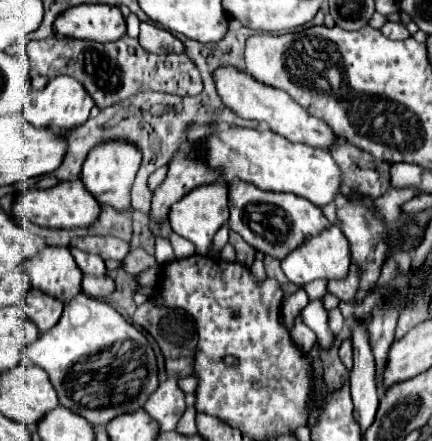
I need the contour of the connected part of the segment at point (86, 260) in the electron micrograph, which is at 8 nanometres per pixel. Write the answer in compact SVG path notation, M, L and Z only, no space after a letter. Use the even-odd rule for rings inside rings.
M70 248L70 252L72 252L72 256L74 256L74 260L76 260L76 264L80 266L80 270L84 272L84 274L92 274L92 276L106 276L106 264L104 264L104 260L100 258L100 256L94 256L94 254L86 254L86 252L82 252L82 250L78 250L78 248Z

